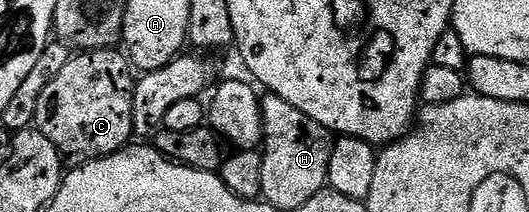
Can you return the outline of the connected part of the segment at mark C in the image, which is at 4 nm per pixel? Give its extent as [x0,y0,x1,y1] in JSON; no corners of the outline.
[35,48,135,158]

